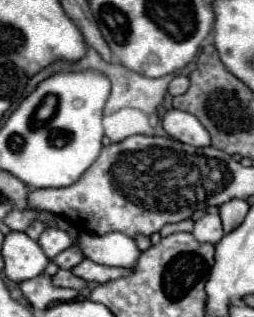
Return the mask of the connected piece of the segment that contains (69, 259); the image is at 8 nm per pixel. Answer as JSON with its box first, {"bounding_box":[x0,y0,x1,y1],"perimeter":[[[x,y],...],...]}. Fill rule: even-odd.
{"bounding_box":[53,246,83,268],"perimeter":[[[75,246],[73,248],[67,248],[67,250],[63,250],[61,254],[57,254],[55,258],[53,258],[53,262],[61,268],[75,268],[79,262],[83,260],[83,252],[79,252]]]}

